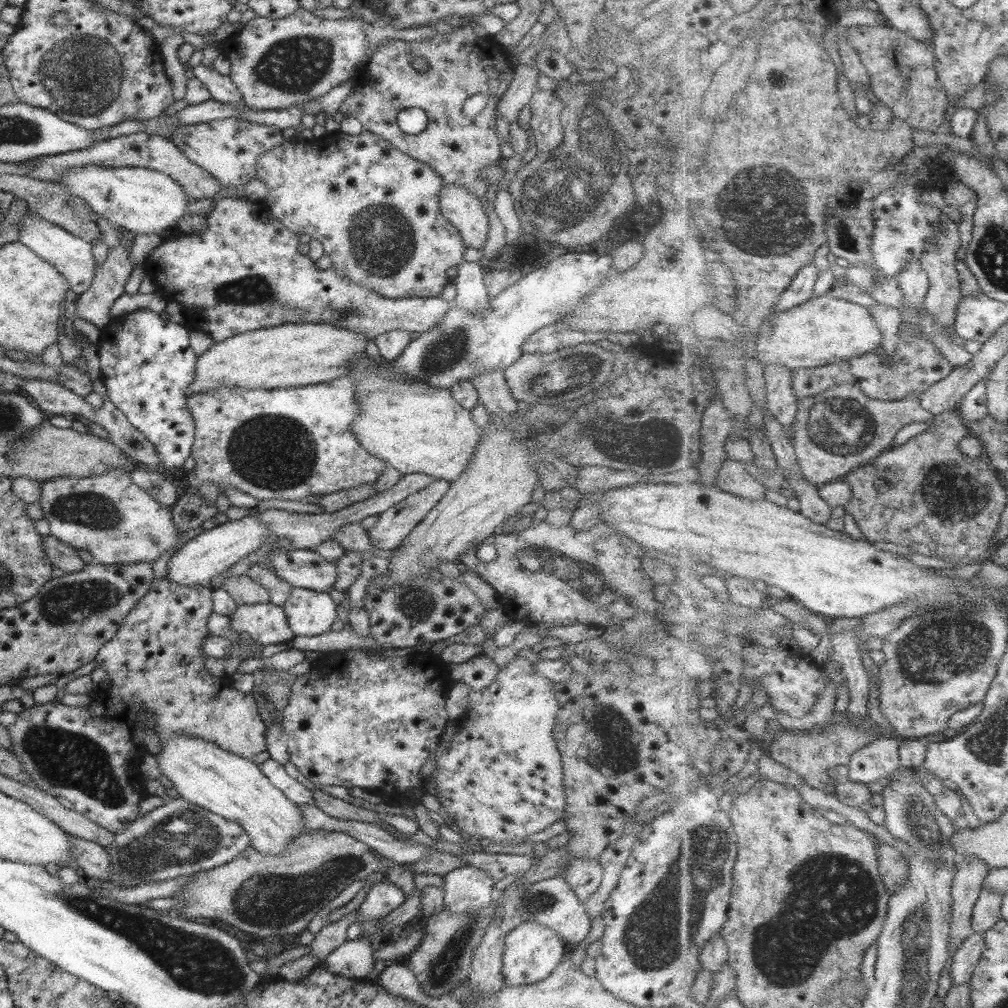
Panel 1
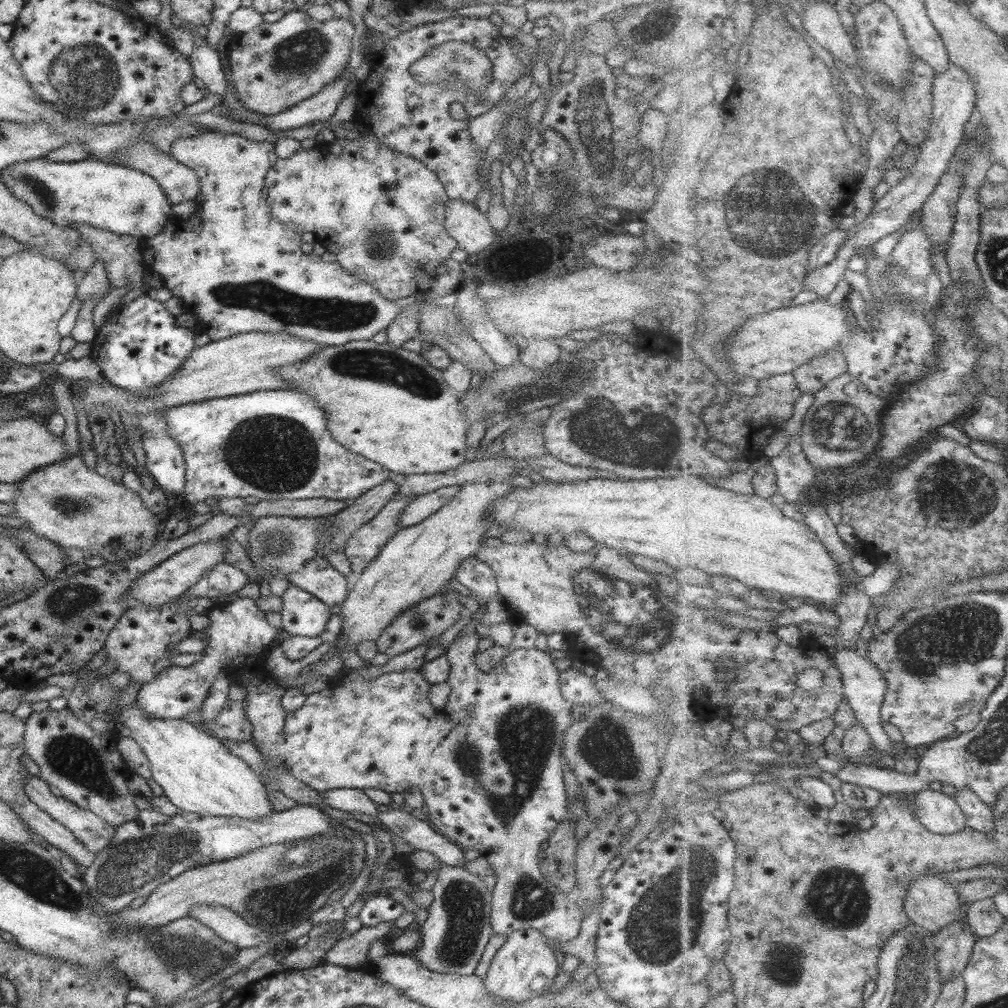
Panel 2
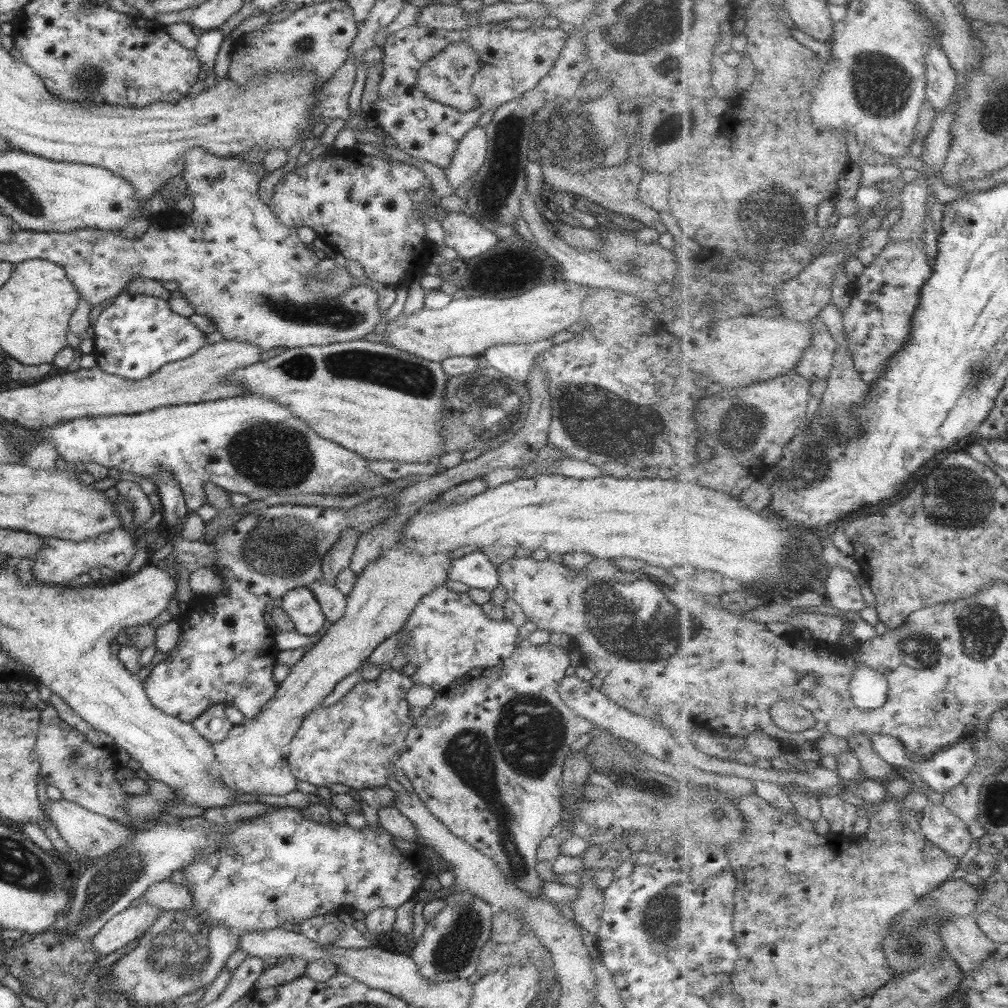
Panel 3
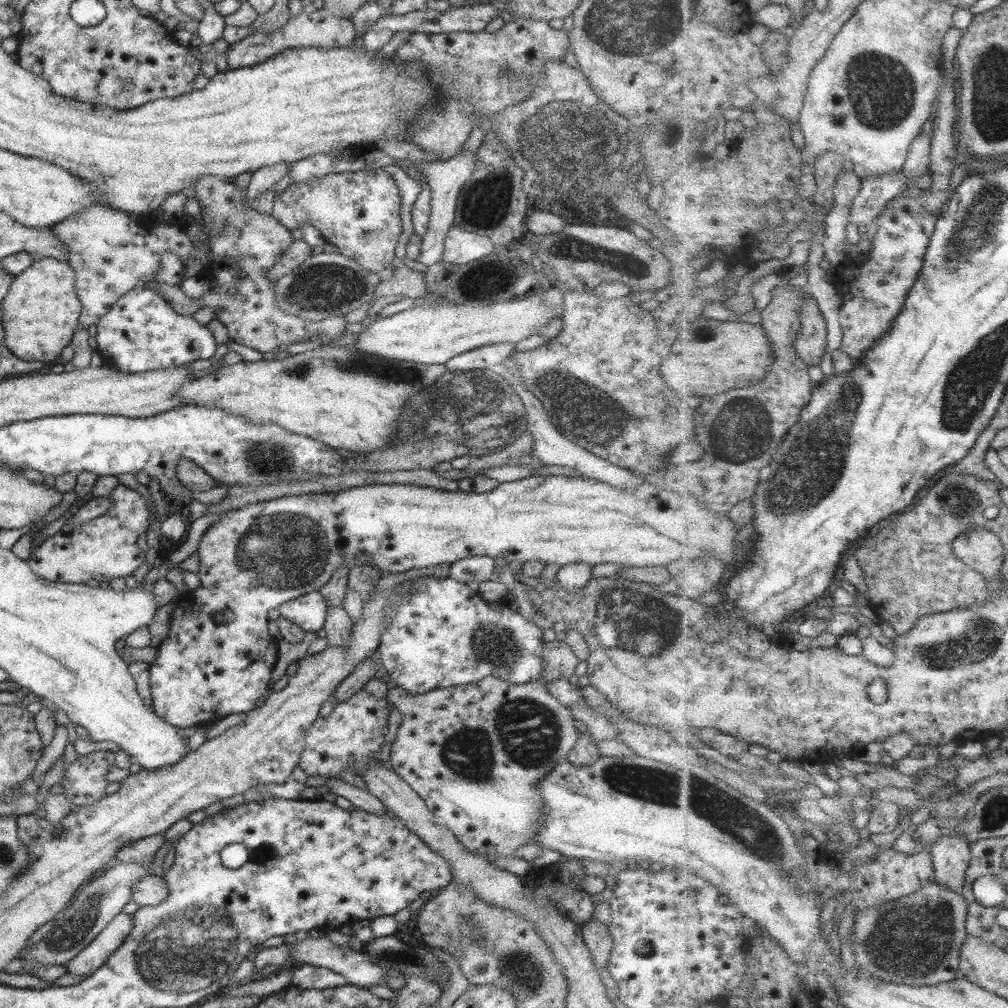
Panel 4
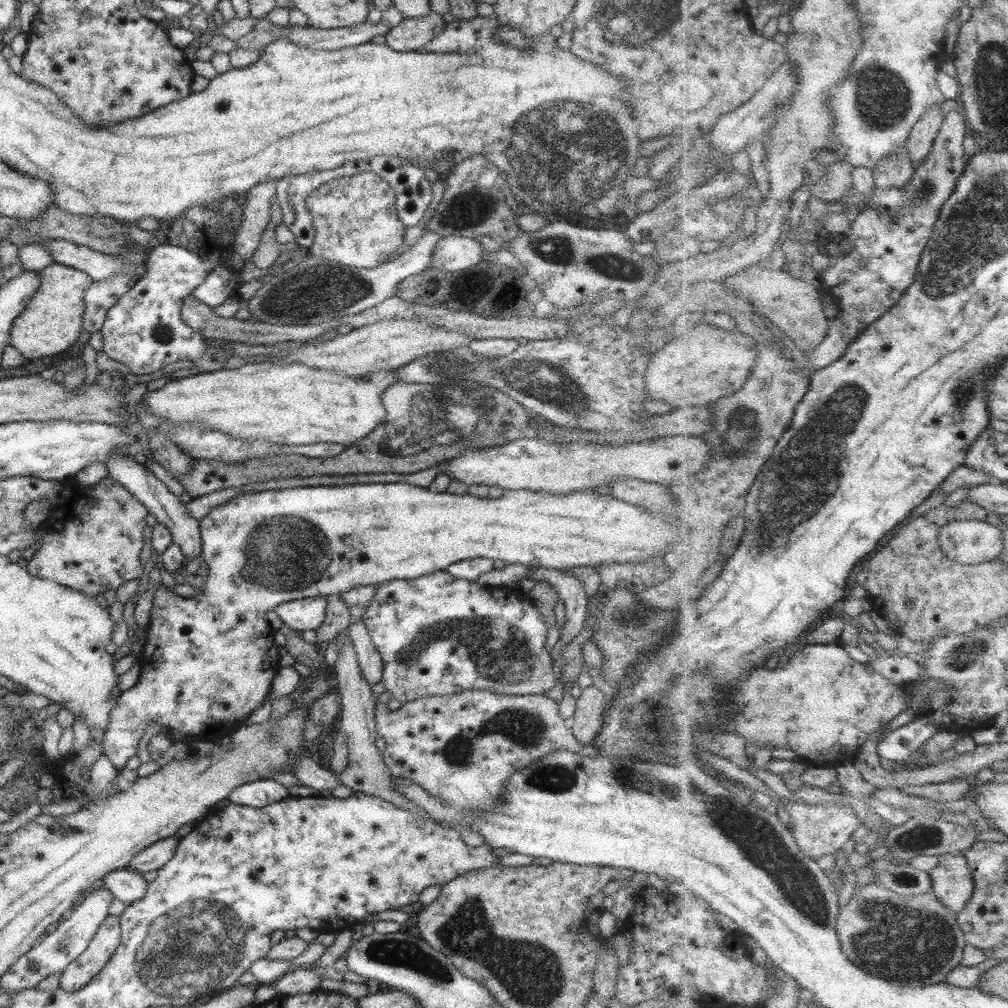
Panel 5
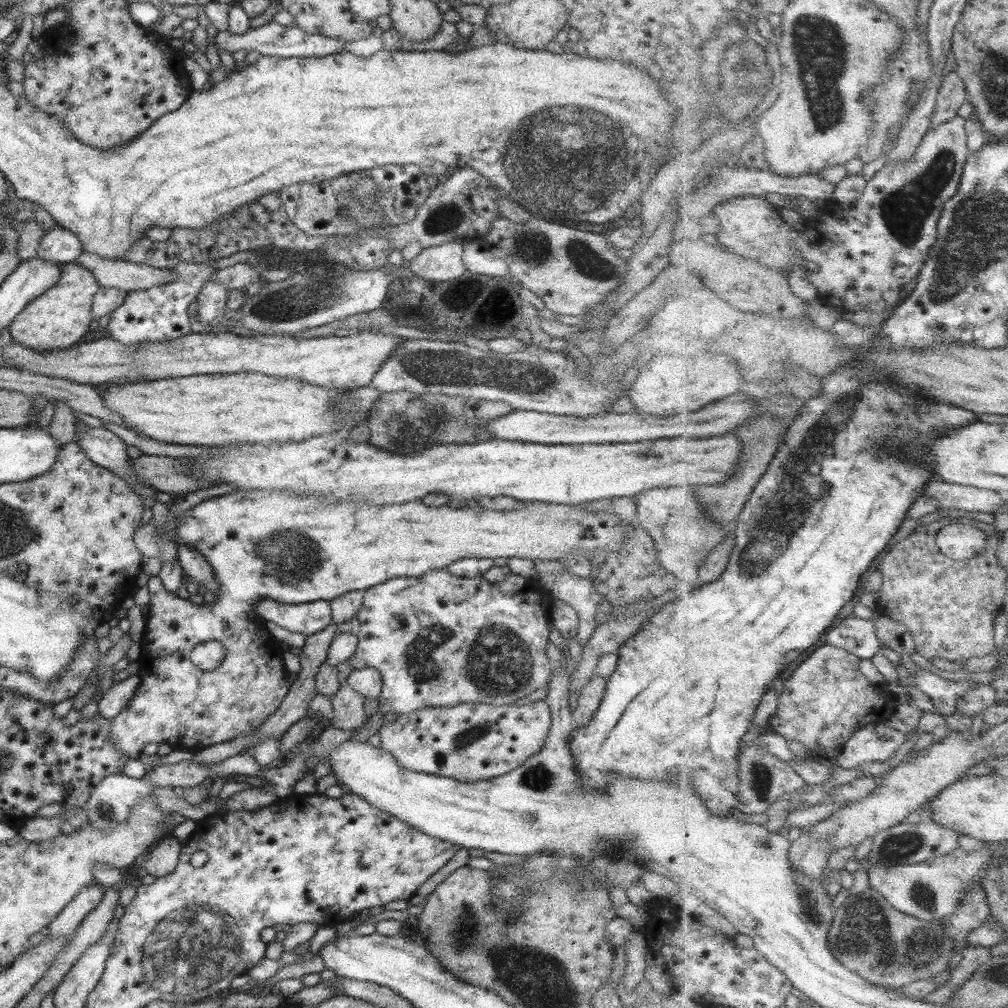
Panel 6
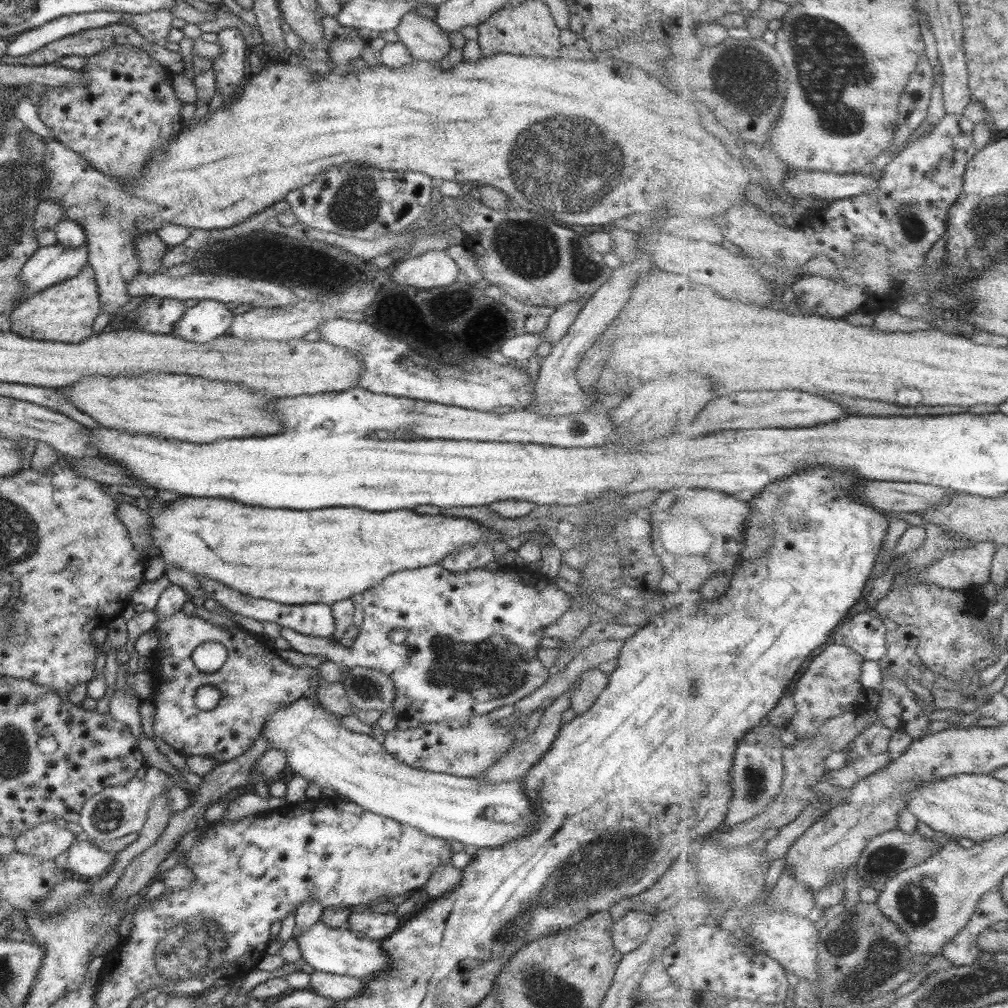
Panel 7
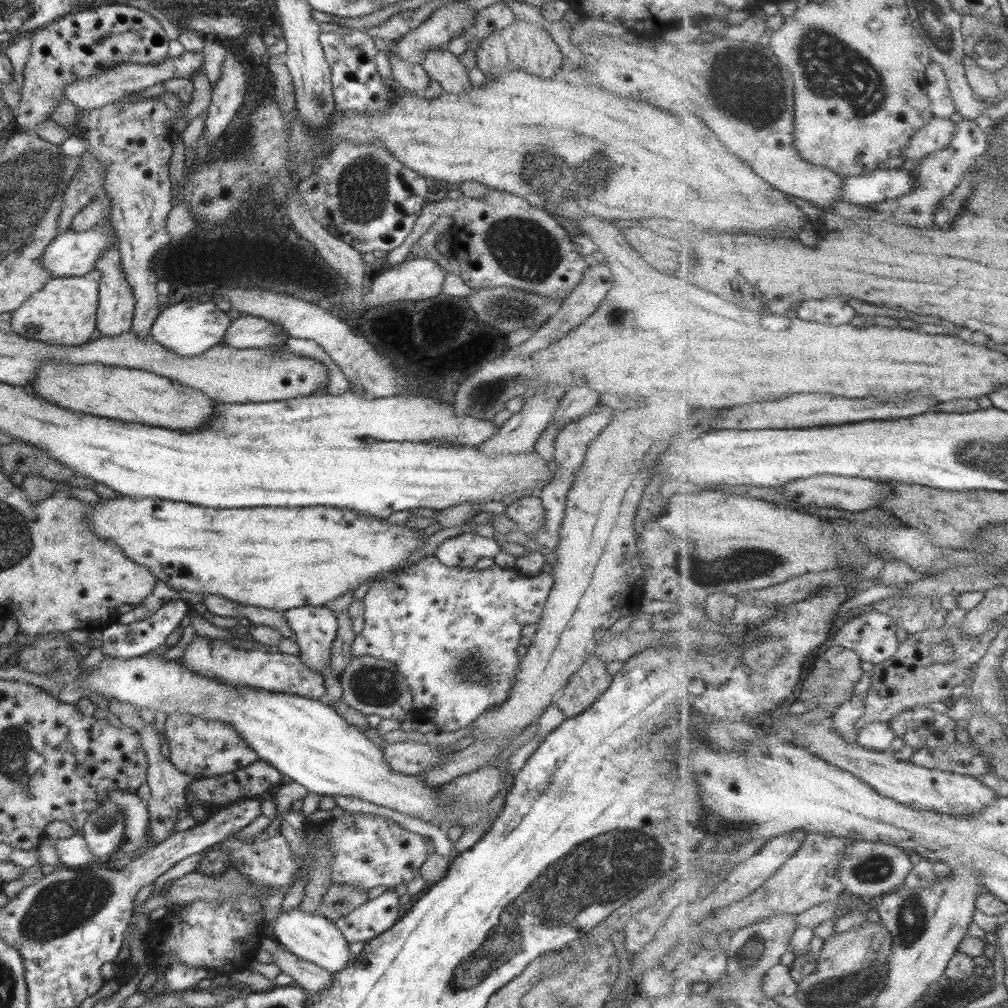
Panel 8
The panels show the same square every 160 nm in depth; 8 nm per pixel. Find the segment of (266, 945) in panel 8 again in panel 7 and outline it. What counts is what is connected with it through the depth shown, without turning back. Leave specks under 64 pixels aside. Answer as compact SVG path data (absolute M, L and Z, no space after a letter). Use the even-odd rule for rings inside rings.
M313 971L309 975L307 989L331 1001L357 998L364 989L364 981L352 976L329 974L328 972Z

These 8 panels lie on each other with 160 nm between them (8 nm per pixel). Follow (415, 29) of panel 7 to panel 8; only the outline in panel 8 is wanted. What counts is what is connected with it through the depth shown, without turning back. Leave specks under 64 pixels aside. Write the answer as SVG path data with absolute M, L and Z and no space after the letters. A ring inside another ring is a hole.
M433 49L421 56L421 68L431 80L437 82L441 92L458 94L470 88L467 70L459 62L459 57L455 57L446 49Z

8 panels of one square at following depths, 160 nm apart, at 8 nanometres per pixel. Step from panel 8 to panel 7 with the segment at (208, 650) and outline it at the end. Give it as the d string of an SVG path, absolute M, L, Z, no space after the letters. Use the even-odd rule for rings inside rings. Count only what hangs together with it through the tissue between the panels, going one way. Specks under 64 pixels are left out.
M181 610L171 616L156 620L153 630L157 631L158 645L148 656L151 660L149 672L155 684L154 694L150 697L151 700L154 700L155 706L152 731L179 755L185 757L206 756L212 758L217 765L233 760L251 748L260 734L265 719L278 706L285 706L298 698L315 699L316 690L321 681L319 670L304 665L292 666L284 662L279 655L276 655L270 642L262 635L251 633L239 626L223 628L211 625L194 614L184 615ZM207 641L218 642L227 651L227 660L217 672L199 672L191 662L193 650ZM205 685L217 687L220 692L219 704L209 711L199 710L194 703L195 691Z

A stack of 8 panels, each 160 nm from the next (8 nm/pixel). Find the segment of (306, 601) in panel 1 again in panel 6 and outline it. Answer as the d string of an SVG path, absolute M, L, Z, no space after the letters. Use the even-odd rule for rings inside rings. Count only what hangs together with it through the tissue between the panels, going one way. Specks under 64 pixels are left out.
M265 599L256 602L252 610L261 623L273 622L289 632L301 632L305 636L317 634L332 623L327 601L285 604Z

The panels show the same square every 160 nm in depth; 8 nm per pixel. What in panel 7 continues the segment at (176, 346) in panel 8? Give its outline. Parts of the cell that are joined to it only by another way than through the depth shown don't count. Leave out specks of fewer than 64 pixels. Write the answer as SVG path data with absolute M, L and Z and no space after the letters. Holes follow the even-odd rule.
M200 300L192 307L185 307L179 320L168 332L187 342L203 344L227 333L234 315L222 302Z

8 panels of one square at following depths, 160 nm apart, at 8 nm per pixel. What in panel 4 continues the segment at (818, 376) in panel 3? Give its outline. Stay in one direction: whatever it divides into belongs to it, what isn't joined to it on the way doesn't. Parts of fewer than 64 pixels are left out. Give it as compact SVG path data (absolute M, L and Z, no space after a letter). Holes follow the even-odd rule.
M807 297L800 312L803 331L797 351L809 366L820 366L823 357L829 352L827 321L815 297Z

